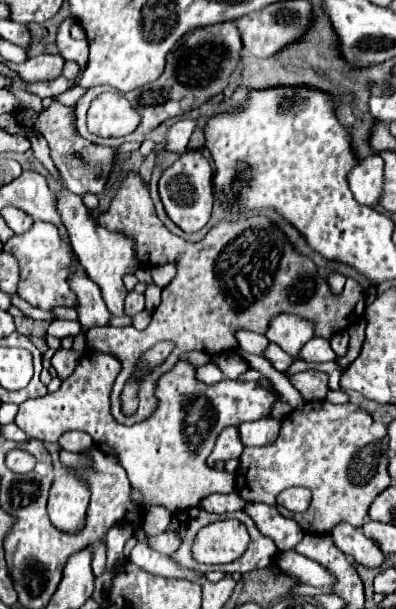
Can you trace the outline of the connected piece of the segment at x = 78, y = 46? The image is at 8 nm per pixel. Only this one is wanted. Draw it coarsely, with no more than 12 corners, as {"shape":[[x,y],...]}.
{"shape":[[65,19],[57,31],[57,49],[65,61],[87,63],[87,43],[75,41]]}

